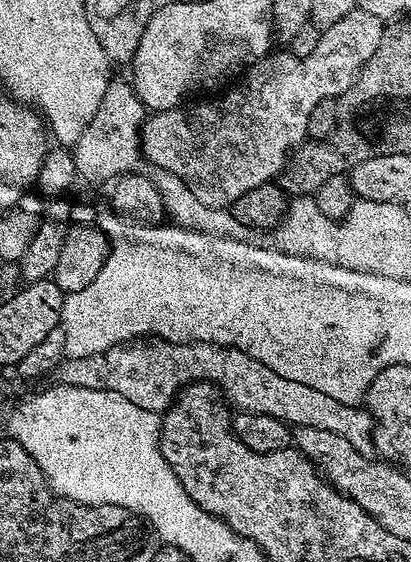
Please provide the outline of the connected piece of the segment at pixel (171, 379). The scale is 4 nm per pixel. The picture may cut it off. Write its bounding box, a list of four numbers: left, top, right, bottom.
[56,338,375,453]

